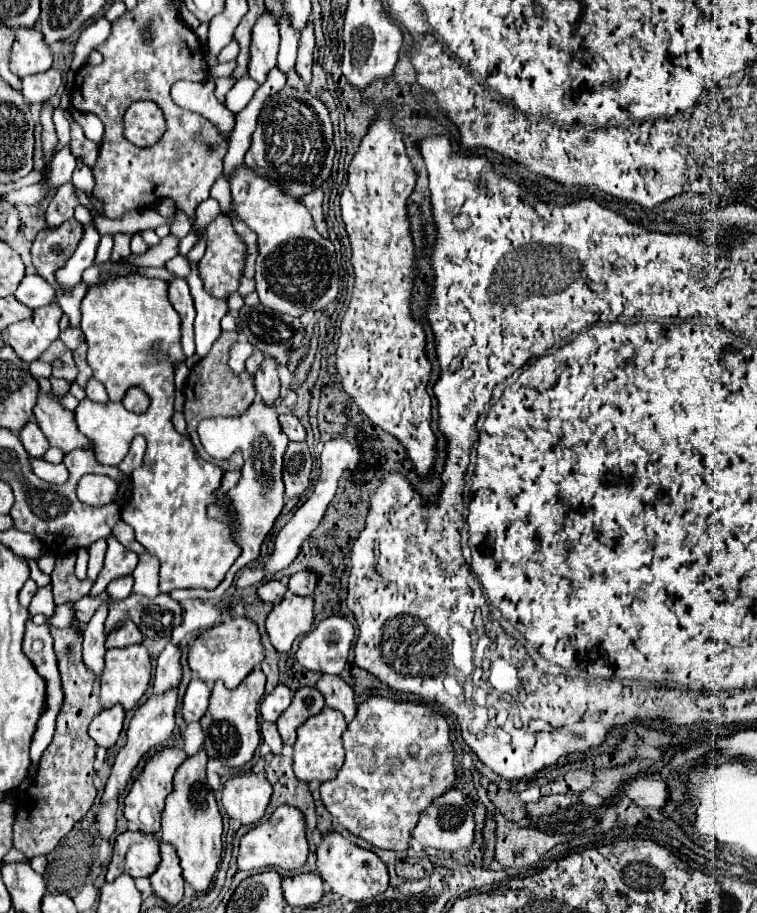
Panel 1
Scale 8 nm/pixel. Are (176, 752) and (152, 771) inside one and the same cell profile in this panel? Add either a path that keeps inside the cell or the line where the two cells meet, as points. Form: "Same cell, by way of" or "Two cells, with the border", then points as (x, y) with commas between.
Same cell, by way of (164, 763)

